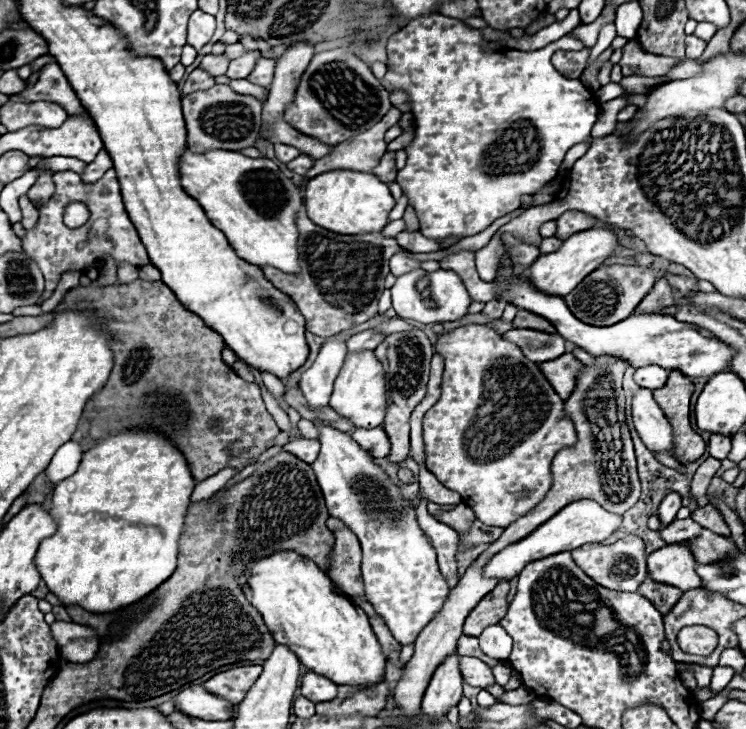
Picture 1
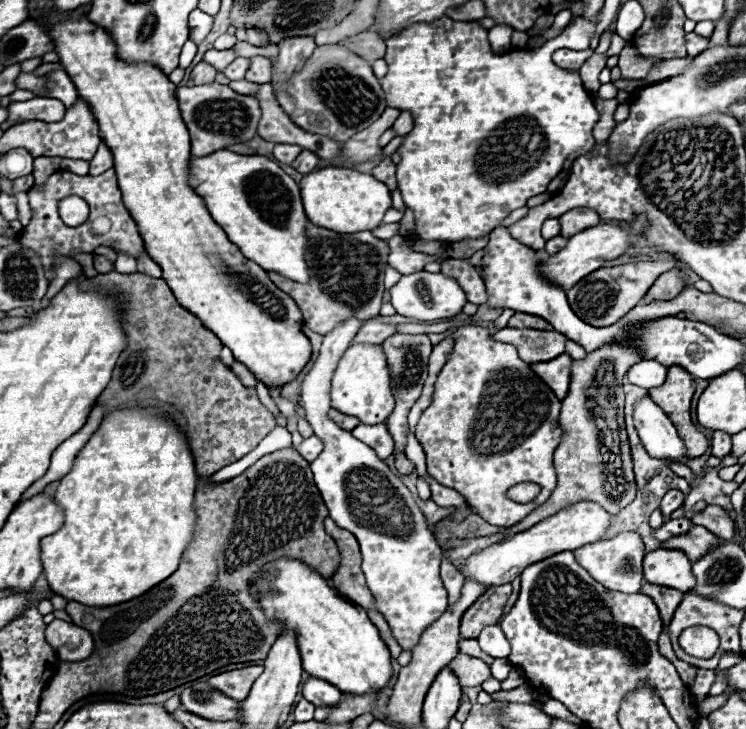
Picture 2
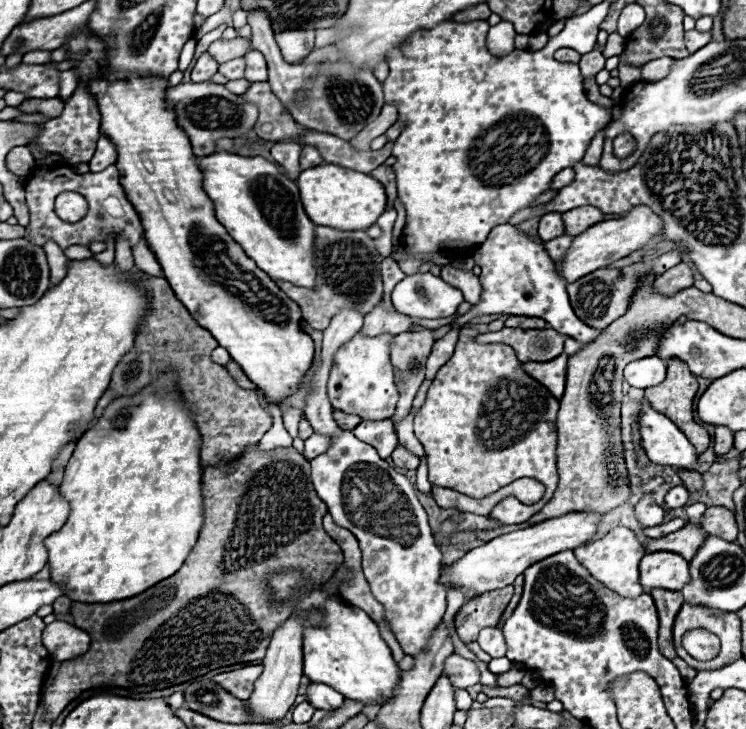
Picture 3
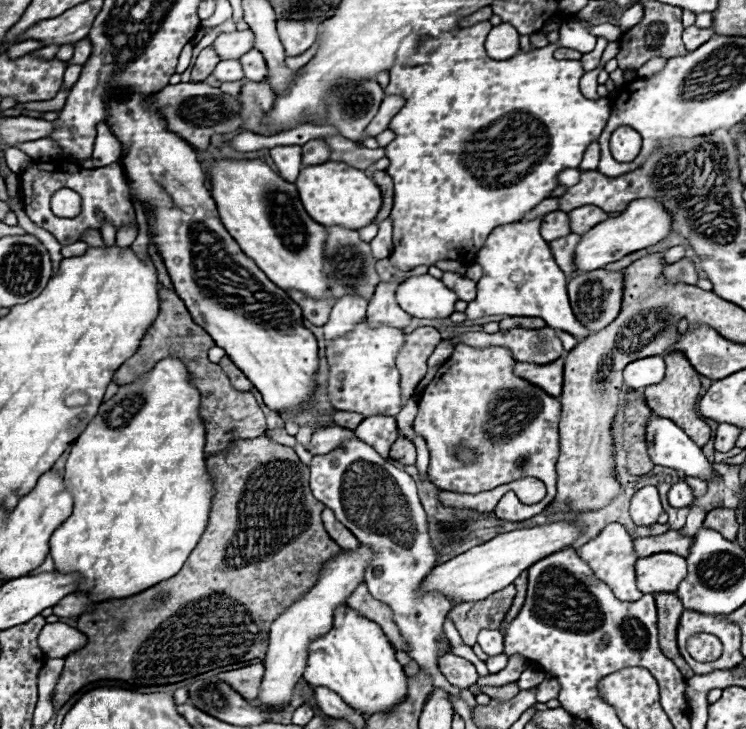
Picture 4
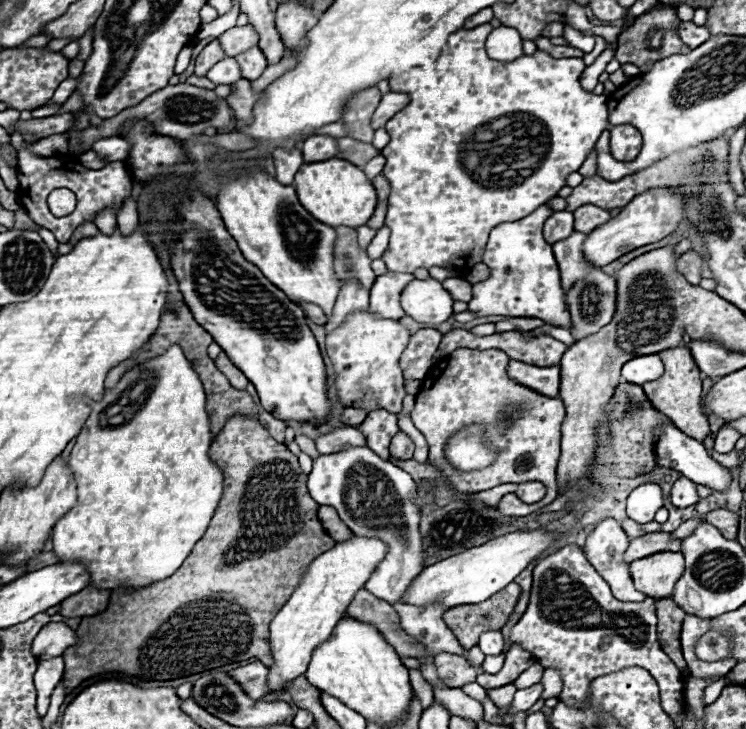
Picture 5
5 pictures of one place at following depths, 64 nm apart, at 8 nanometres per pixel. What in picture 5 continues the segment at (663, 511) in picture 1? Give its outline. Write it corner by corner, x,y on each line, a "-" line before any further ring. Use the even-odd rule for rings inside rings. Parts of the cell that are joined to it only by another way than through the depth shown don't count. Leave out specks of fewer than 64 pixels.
678,478
676,482
674,482
674,488
672,488
672,504
674,506
680,506
680,504
684,504
686,508
688,506
692,506
692,504
696,504
700,498
698,498
698,490
696,490
696,484
692,482
692,480
688,480
688,478

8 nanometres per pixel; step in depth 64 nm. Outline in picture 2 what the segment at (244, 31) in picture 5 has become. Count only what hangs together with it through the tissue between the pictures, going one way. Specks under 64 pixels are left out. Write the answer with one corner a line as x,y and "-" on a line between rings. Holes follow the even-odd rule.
210,48
206,54
204,54
204,60
208,64
212,64
218,72
224,70
234,58
238,58
236,50
234,48
228,48
228,50
216,50
216,48

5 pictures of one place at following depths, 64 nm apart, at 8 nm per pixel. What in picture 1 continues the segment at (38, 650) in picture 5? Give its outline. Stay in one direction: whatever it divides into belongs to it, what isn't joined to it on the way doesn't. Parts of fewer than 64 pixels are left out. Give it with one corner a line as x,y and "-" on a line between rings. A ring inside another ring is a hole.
56,620
54,624
50,624
50,632
60,648
62,658
66,658
68,662
84,664
98,652
98,636
88,626

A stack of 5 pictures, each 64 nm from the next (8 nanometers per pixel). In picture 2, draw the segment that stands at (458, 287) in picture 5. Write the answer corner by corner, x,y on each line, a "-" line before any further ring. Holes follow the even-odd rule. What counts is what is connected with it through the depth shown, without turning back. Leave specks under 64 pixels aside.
446,260
442,264
442,274
452,276
460,288
466,292
468,302
472,304
484,304
486,302
486,288
480,274
474,270
474,266
468,264
468,260

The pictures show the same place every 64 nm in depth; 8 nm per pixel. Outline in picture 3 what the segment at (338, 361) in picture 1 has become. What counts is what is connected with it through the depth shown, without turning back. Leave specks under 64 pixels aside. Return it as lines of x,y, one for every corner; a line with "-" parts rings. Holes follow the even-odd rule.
342,308
324,330
322,362
312,376
312,388
306,396
304,412
316,432
332,436
332,444
328,452
310,460
312,484
320,500
326,502
334,522
348,528
358,538
362,570
374,598
384,604
386,618
392,624
402,650
410,656
418,656
428,648
428,640
446,612
446,588
438,584
442,552
432,538
428,518
418,502
414,484
382,460
372,446
358,440
352,431
338,428
326,396
332,356
356,334
356,330
362,328
362,320
364,316
358,308

